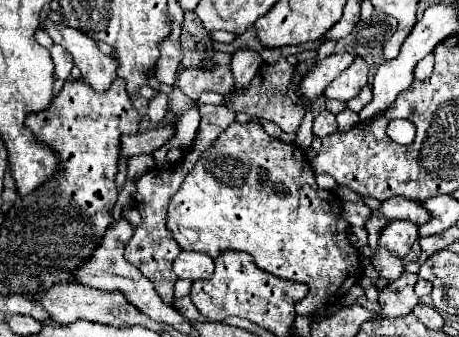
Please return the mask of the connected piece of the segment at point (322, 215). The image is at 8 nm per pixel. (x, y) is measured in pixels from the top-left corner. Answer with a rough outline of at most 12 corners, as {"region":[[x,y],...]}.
{"region":[[231,123],[171,197],[167,229],[309,285],[363,275],[341,201],[299,145]]}

